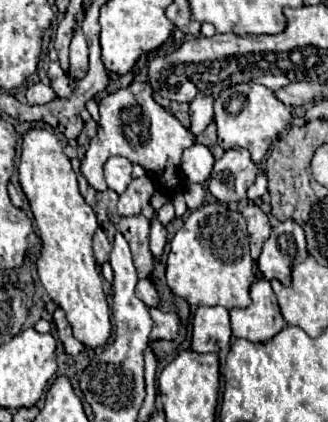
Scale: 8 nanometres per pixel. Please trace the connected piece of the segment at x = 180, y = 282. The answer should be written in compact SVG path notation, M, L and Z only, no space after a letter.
M205 204L191 212L183 228L171 240L167 258L167 286L171 292L197 306L247 308L251 304L249 286L255 280L253 260L249 256L249 232L241 212L225 204Z

